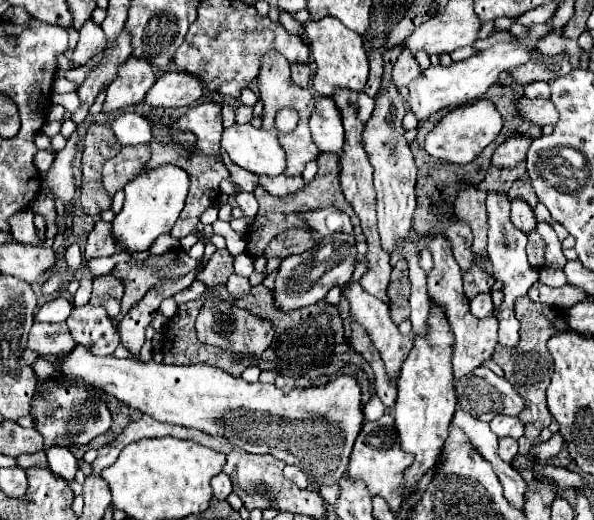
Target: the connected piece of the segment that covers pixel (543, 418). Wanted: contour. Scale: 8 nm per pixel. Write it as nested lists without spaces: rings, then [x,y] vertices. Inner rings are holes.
[[[528,295],[518,297],[514,313],[516,313],[516,319],[520,321],[520,343],[516,347],[498,345],[496,353],[494,353],[494,361],[504,369],[506,381],[510,381],[510,385],[514,385],[514,389],[518,389],[518,393],[522,393],[524,409],[518,417],[526,425],[526,437],[530,441],[534,441],[540,435],[540,431],[552,423],[552,415],[546,407],[546,389],[550,385],[550,375],[554,373],[554,365],[552,365],[552,357],[550,357],[546,343],[550,337],[570,331],[570,327],[566,323],[566,311],[554,309],[550,305],[534,303],[534,301],[530,301]]]

